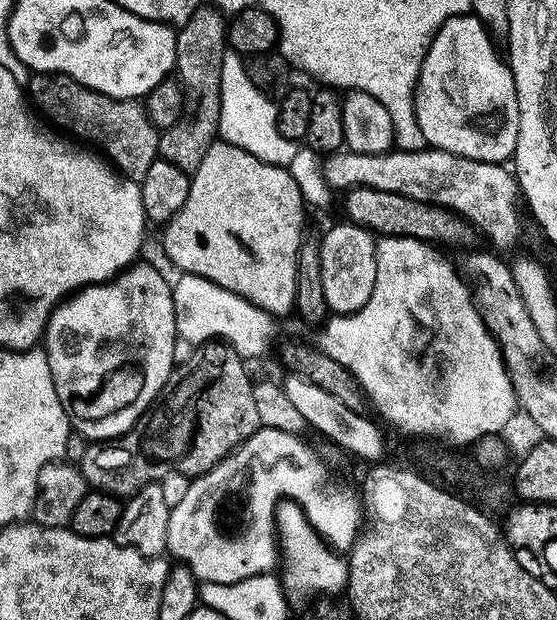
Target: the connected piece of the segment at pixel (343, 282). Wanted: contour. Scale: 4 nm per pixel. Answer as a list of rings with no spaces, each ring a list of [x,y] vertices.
[[[341,221],[341,226],[332,226],[320,238],[322,252],[322,292],[333,315],[353,314],[362,309],[370,292],[374,292],[376,279],[376,244],[373,231],[363,226],[353,226]]]

